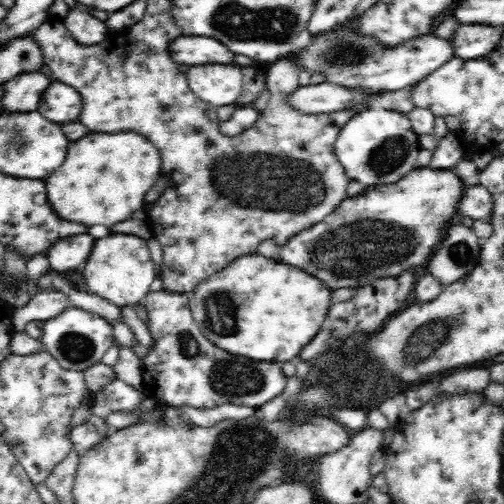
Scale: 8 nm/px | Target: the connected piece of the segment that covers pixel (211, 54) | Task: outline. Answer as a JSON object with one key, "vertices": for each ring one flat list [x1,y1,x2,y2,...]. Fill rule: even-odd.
{"vertices":[[178,36,176,40,172,40,172,44,168,44,168,52,172,52,172,60,176,64,234,64,234,53,230,53,219,41,207,36]]}

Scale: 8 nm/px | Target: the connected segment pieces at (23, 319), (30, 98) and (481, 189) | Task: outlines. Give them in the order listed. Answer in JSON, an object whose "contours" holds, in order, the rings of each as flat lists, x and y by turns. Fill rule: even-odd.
{"contours":[[[40,292,25,307,14,310,14,330,24,330,29,322,35,320,52,320,70,306,69,300,61,292]],[[41,72,20,74,4,84,1,107,3,112,32,112,36,111,42,93,52,79,48,79]],[[467,186,455,206,456,222,466,216,472,220,489,220,491,208,491,196,485,186]]]}

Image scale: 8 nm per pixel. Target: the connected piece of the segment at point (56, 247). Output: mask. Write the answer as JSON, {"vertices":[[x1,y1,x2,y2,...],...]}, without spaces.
{"vertices":[[90,234,68,236,68,240,60,239,47,248,45,256,50,261,50,270,62,273,76,269,86,263,96,238]]}

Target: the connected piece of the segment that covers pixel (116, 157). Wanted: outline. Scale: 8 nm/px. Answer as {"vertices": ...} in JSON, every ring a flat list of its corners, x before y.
{"vertices":[[132,130,98,132,71,141,64,162,43,181,46,183,48,202,62,218,94,226,128,220,144,206,144,195,161,171,160,149,146,135]]}

